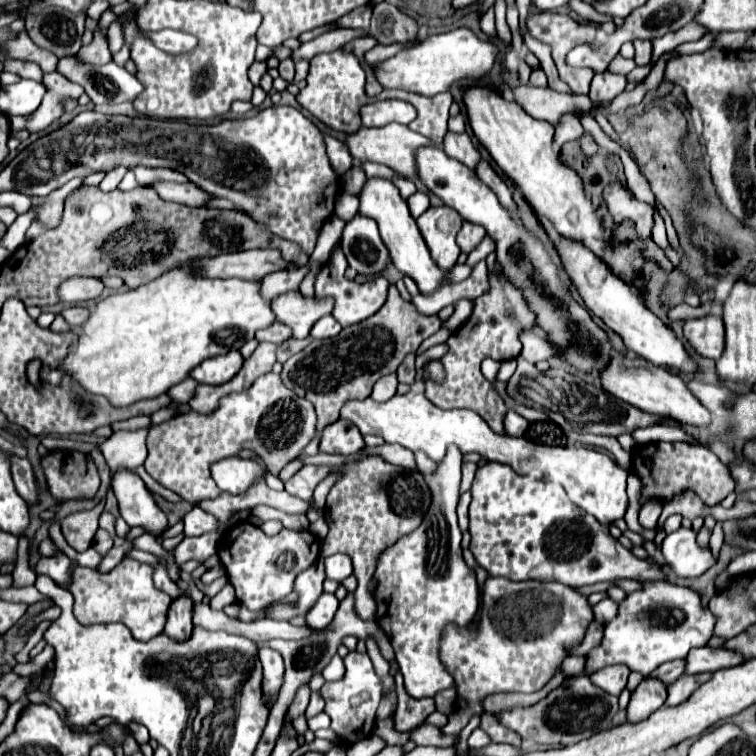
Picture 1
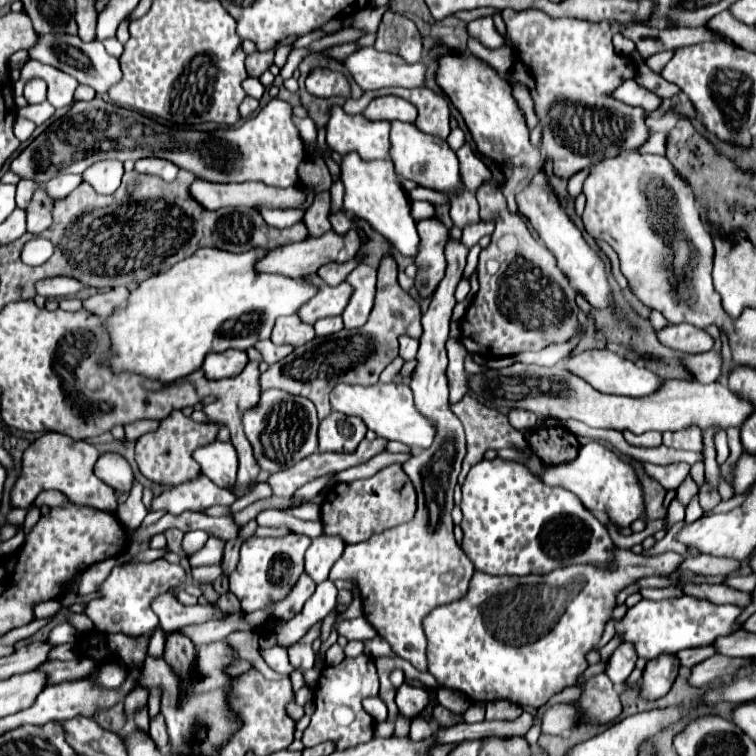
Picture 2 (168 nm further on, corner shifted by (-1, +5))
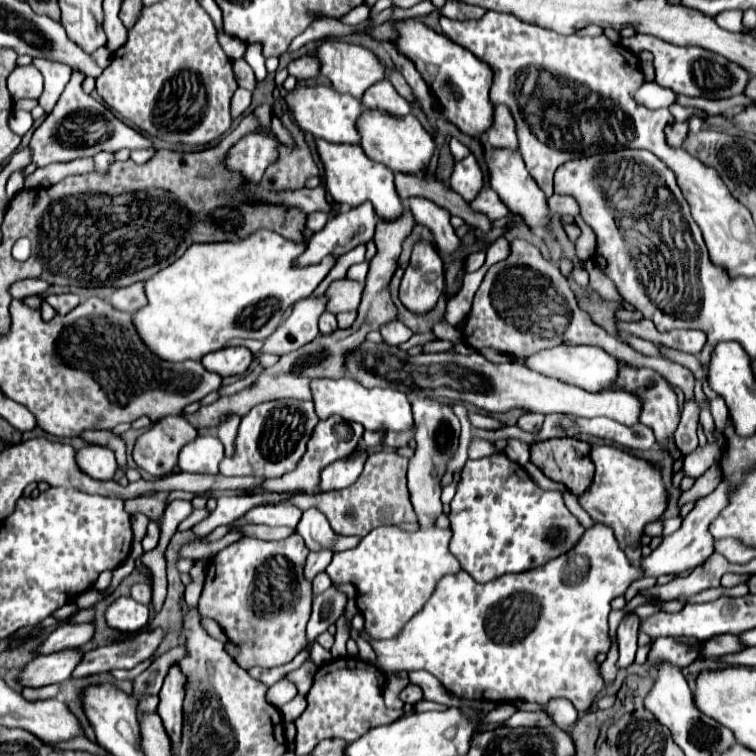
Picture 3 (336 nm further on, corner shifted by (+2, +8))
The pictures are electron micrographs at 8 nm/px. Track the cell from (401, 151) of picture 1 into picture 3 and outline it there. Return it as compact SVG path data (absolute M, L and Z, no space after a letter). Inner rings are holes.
M317 86L317 88L295 88L287 94L285 104L293 110L297 124L313 134L313 138L321 138L327 142L347 142L347 144L361 144L359 130L355 122L359 120L359 114L365 110L357 98L351 98L347 94L335 94L335 90Z

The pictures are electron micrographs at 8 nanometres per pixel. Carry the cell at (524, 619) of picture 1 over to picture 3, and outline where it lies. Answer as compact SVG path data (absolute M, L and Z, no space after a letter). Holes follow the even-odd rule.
M723 478L711 494L695 502L695 508L687 514L681 528L675 534L663 538L663 542L649 556L643 556L639 566L635 566L619 548L611 528L595 524L583 534L571 552L547 562L545 566L519 574L499 576L487 584L475 582L465 570L441 578L433 596L427 600L421 612L417 612L407 622L403 634L397 640L375 640L367 636L365 630L359 634L363 640L371 642L385 672L427 670L445 686L447 692L459 698L487 702L527 700L537 704L547 704L551 698L567 698L575 704L577 710L587 710L603 688L595 656L609 650L607 616L611 612L611 600L625 594L625 590L635 580L649 576L659 578L661 574L681 574L687 568L701 566L714 552L714 539L708 527L728 505L731 492L733 484Z

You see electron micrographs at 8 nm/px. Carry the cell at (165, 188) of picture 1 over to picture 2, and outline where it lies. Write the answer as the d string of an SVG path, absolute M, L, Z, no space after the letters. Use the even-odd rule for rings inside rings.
M196 179L190 187L192 197L202 203L206 209L220 209L220 207L268 207L268 209L302 209L306 211L312 201L314 201L314 191L306 189L304 185L294 185L294 187L286 187L286 189L278 189L278 187L268 187L262 183L210 183L210 181L202 181Z

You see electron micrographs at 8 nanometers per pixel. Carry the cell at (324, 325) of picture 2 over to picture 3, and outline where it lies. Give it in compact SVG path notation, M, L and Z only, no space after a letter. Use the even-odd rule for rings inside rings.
M323 312L319 318L319 332L321 334L331 334L333 330L337 330L337 318L331 312Z

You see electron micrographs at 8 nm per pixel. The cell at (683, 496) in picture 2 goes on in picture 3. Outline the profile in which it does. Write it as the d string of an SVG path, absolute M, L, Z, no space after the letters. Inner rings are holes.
M707 444L705 448L697 448L683 460L683 476L699 478L705 470L709 470L715 462L719 462L721 450L717 444Z

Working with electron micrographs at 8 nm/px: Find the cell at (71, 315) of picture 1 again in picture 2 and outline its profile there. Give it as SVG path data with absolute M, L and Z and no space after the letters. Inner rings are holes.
M110 291L110 293L98 293L98 295L92 295L84 301L84 309L106 319L110 317L112 313L116 313L116 309L124 309L126 303L128 303L128 295L130 291L126 293L118 293L118 291Z

